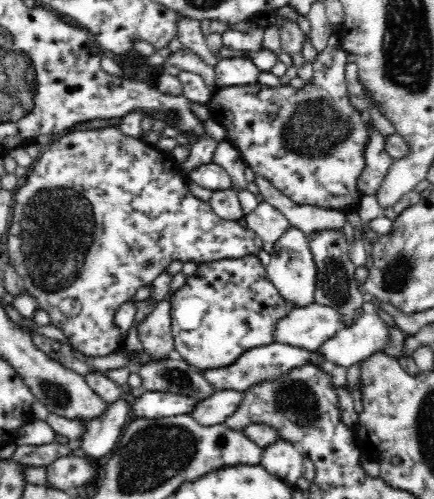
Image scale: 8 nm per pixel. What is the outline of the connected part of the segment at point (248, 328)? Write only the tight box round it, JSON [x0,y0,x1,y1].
[169,253,296,373]

